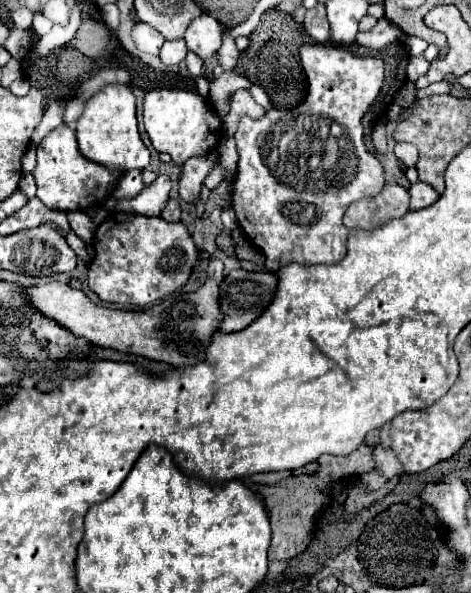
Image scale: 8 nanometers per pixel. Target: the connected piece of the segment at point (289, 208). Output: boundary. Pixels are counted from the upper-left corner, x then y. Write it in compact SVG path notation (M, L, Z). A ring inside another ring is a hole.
M301 44L299 60L307 80L307 96L303 104L291 110L271 108L261 120L241 118L235 132L239 152L237 174L233 180L232 208L239 228L265 254L265 266L271 272L297 262L305 266L335 264L345 254L337 254L337 218L349 202L369 198L381 192L385 184L381 162L363 144L361 118L375 102L383 84L383 60L379 56L363 58L347 50L347 46Z

